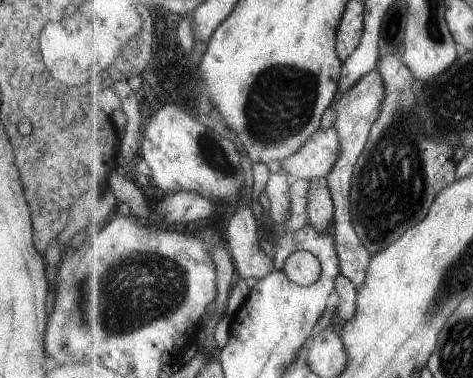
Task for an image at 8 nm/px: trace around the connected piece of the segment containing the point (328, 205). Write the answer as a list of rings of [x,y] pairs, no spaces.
[[[329,178],[313,179],[310,183],[310,207],[309,215],[314,227],[322,233],[330,233],[335,226],[336,203],[332,189],[330,189]]]

